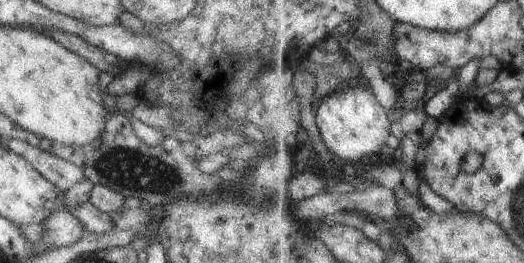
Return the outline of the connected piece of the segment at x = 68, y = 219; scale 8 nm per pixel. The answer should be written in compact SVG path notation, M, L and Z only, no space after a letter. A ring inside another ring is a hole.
M65 208L54 211L43 221L42 241L51 245L68 246L77 241L85 231L82 223Z

